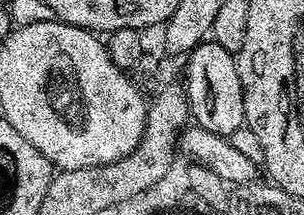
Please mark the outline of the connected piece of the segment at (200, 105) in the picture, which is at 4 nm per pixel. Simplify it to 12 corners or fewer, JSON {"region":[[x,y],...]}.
{"region":[[235,53],[188,54],[193,123],[230,137],[246,123]]}

